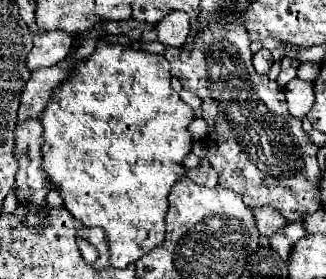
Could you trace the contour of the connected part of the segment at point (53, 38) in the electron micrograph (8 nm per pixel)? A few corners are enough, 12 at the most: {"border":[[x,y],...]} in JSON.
{"border":[[62,30],[34,36],[28,70],[54,66],[72,52],[74,38]]}

